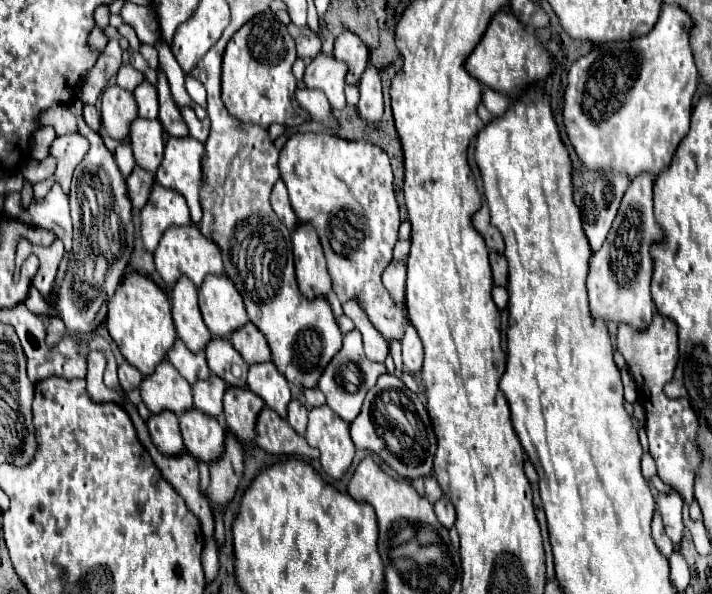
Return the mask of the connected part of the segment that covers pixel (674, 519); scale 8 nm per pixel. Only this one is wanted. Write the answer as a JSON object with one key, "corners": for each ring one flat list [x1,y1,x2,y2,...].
{"corners":[[676,492,660,494,656,500,656,506,662,516,666,536,674,544,678,544,682,538,682,530,684,530,684,500]]}

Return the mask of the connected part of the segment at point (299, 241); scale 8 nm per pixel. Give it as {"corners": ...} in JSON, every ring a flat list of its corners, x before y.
{"corners":[[300,222,292,230,292,248,300,292,306,298,328,296,332,282,328,278,328,268,324,262,324,252,316,228]]}

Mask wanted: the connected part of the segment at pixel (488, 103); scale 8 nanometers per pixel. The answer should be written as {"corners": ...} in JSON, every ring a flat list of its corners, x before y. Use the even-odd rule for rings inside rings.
{"corners":[[484,86,482,88,482,104,492,112,492,114,504,114,504,110,508,108,508,96]]}

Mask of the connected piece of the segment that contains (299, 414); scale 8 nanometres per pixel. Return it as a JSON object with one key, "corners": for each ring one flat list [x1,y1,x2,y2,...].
{"corners":[[298,400,290,402,290,406,288,406,288,422,300,436,304,436,306,426,308,426,308,410,306,410,306,406,302,402,298,402]]}

